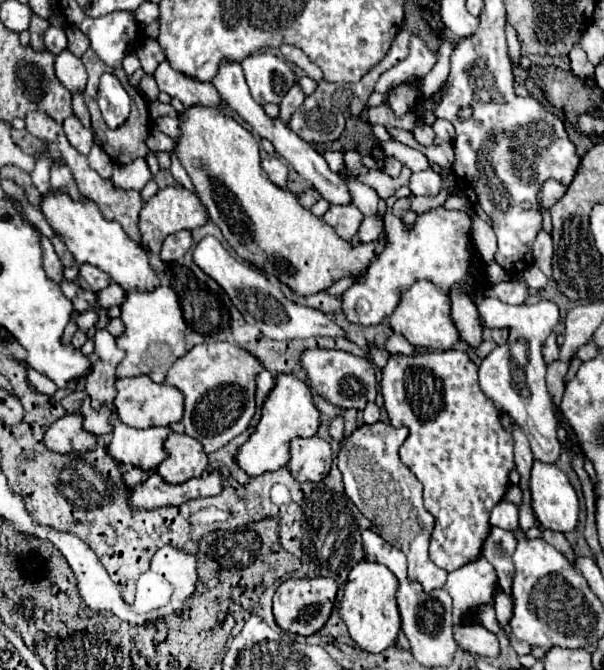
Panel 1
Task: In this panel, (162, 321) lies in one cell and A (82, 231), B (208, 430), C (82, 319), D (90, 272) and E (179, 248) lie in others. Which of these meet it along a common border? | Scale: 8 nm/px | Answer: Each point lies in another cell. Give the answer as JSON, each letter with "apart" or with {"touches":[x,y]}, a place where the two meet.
{"A":{"touches":[145,292]},"B":{"touches":[173,363]},"C":"apart","D":"apart","E":"apart"}

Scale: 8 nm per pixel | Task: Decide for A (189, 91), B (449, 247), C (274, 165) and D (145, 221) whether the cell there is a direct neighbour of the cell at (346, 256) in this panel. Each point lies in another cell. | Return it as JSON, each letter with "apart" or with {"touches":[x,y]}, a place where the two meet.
{"A":{"touches":[203,104]},"B":{"touches":[367,268]},"C":{"touches":[267,176]},"D":{"touches":[202,204]}}

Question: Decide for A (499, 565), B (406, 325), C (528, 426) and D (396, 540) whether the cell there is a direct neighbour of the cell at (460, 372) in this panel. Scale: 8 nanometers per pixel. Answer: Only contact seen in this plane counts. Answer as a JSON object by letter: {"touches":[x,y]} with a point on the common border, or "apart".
{"A":{"touches":[485,541]},"B":{"touches":[436,350]},"C":{"touches":[483,391]},"D":{"touches":[422,495]}}

